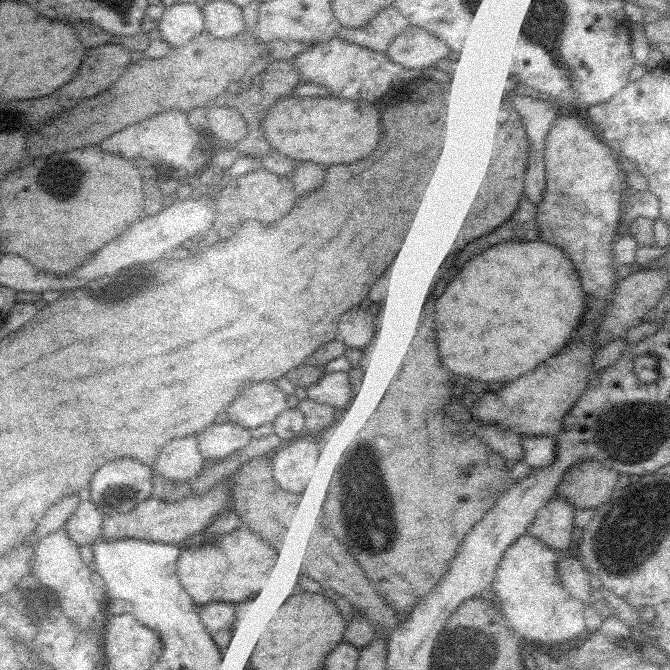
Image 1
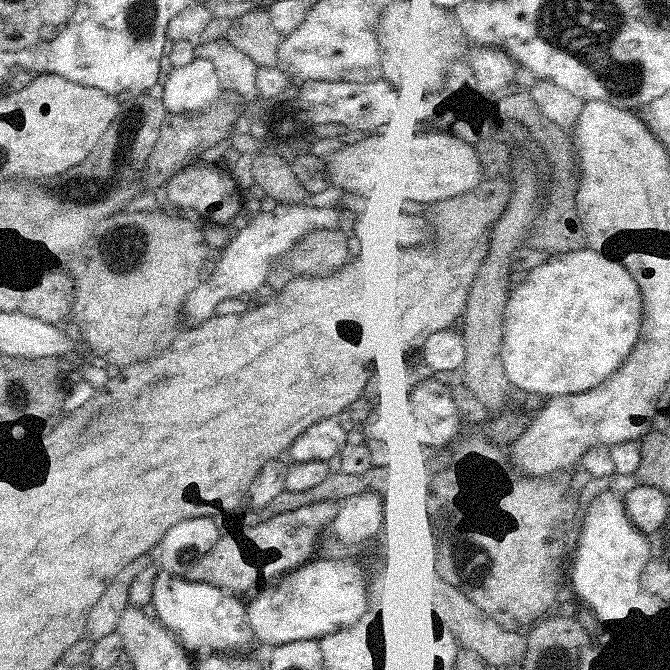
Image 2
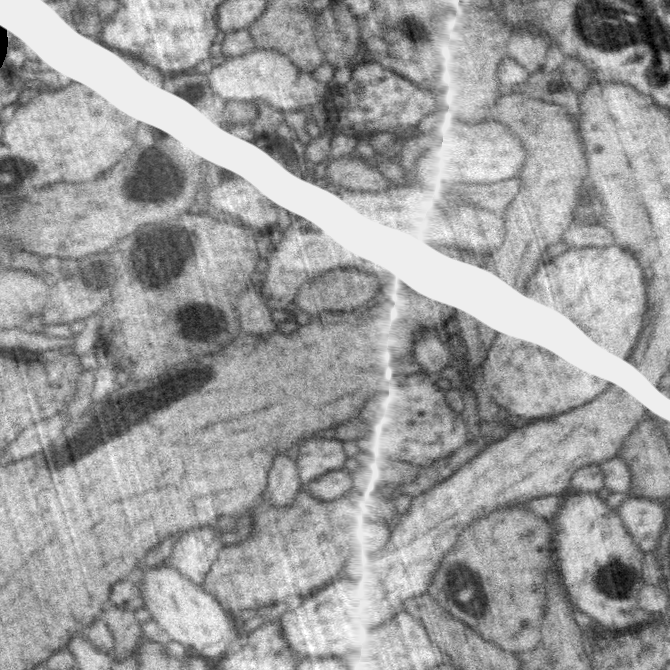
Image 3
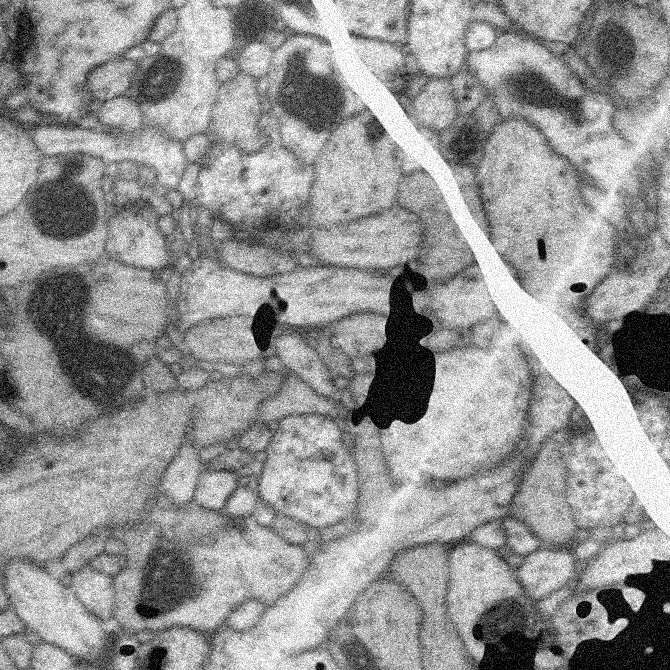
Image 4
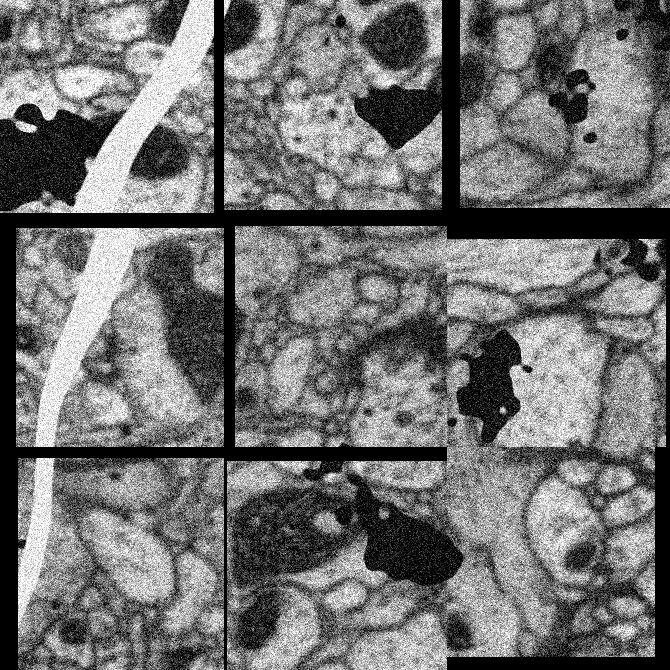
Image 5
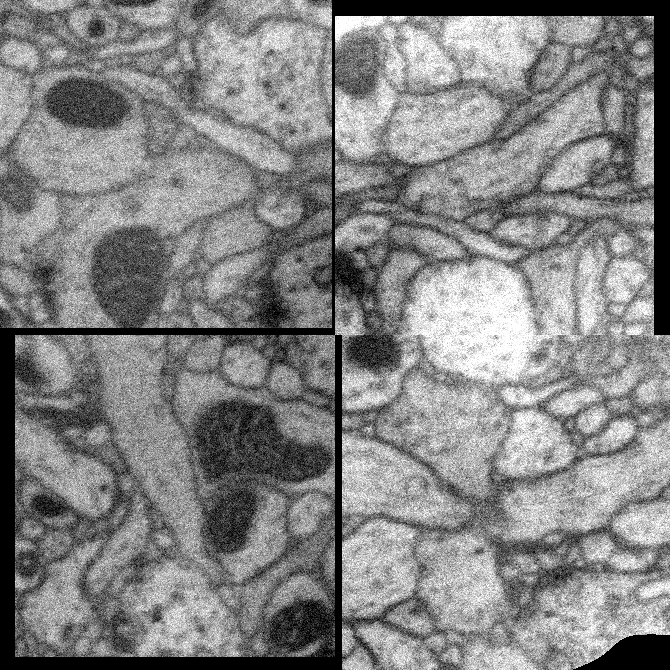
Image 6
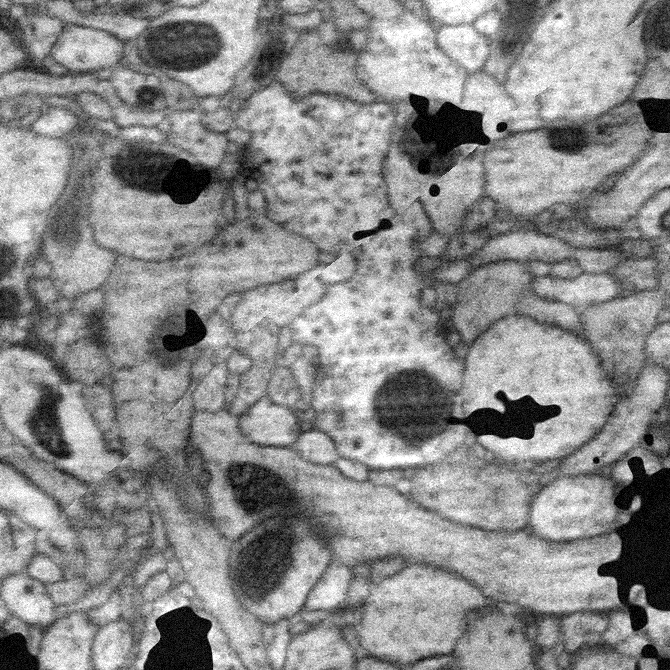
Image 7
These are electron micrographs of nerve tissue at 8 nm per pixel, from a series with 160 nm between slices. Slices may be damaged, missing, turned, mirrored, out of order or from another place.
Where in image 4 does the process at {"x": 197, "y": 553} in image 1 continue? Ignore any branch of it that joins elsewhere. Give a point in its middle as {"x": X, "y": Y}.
{"x": 532, "y": 194}

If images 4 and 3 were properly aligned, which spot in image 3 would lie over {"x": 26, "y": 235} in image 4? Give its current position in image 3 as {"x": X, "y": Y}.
{"x": 128, "y": 199}

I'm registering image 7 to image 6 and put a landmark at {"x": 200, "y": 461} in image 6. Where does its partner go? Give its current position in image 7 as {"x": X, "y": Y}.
{"x": 231, "y": 517}

